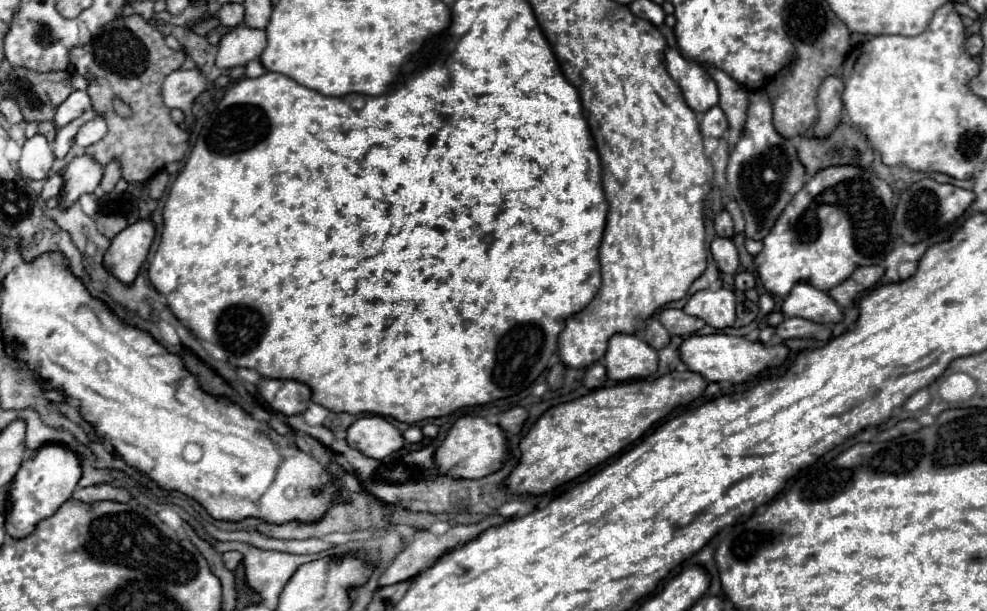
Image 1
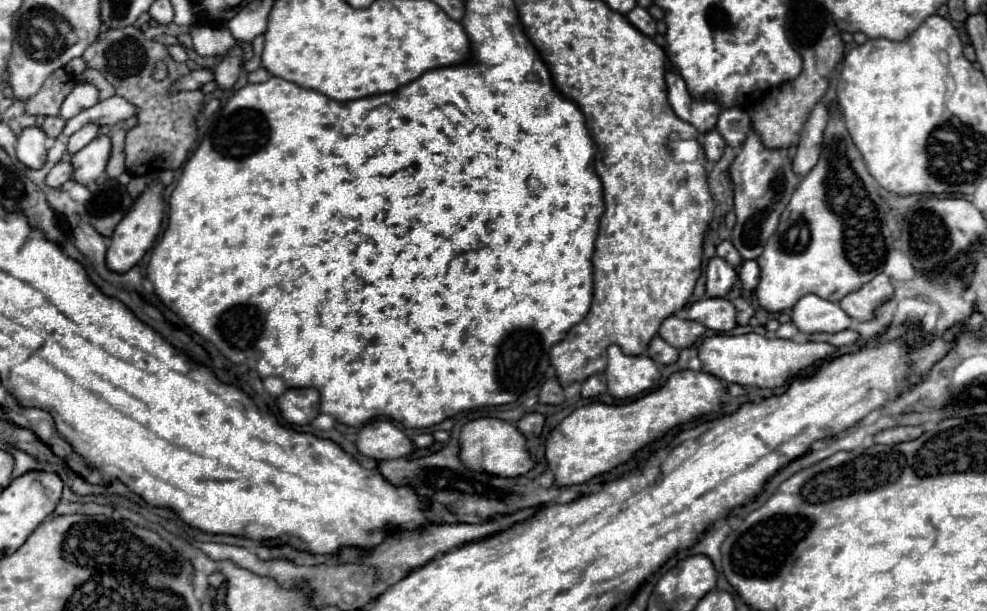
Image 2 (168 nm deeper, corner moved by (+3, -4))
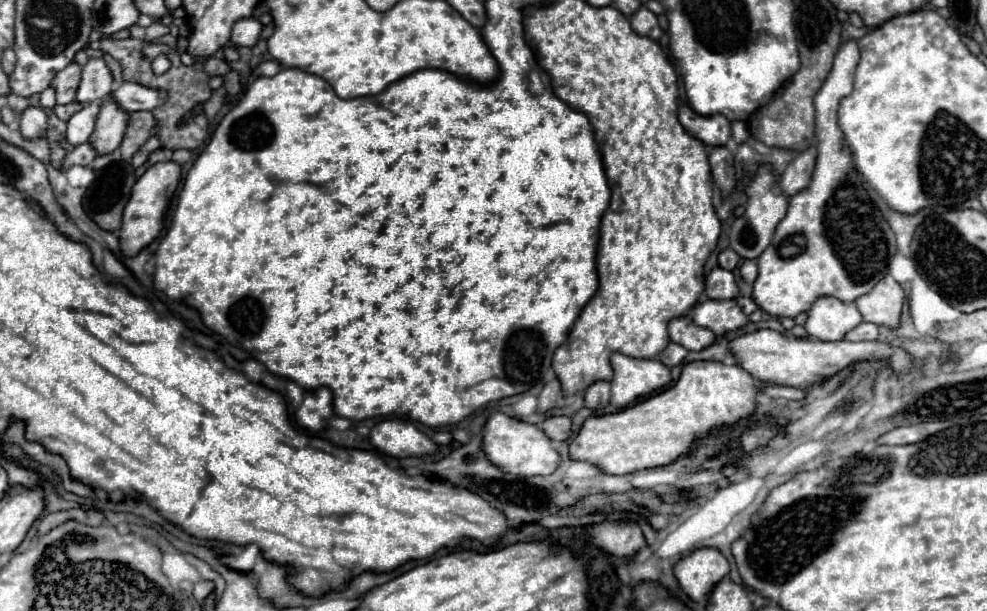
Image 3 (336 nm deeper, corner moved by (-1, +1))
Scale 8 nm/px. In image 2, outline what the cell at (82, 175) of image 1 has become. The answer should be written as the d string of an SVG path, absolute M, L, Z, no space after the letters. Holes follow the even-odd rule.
M98 134L88 146L84 146L80 152L72 154L74 162L74 180L80 184L88 184L98 180L108 164L110 158L110 136Z

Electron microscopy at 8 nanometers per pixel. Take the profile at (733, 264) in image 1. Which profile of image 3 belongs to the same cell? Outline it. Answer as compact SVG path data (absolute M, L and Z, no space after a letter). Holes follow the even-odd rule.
M714 267L706 277L708 299L734 299L738 295L734 273L722 267Z

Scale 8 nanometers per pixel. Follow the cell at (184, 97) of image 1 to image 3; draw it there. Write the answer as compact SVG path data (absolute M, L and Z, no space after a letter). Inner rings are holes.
M208 57L204 61L204 69L206 69L208 75L224 75L224 73L230 71L228 63L224 59L216 59L216 57Z

